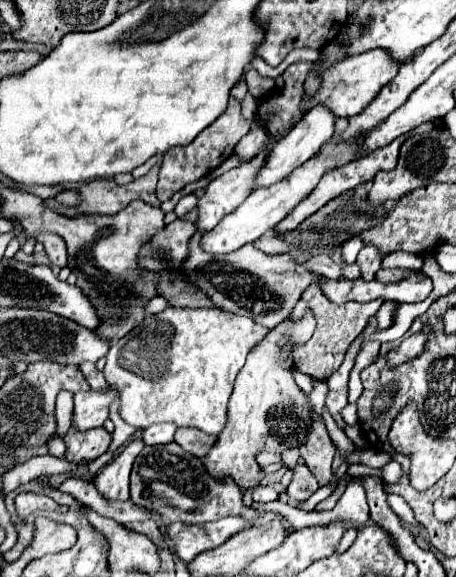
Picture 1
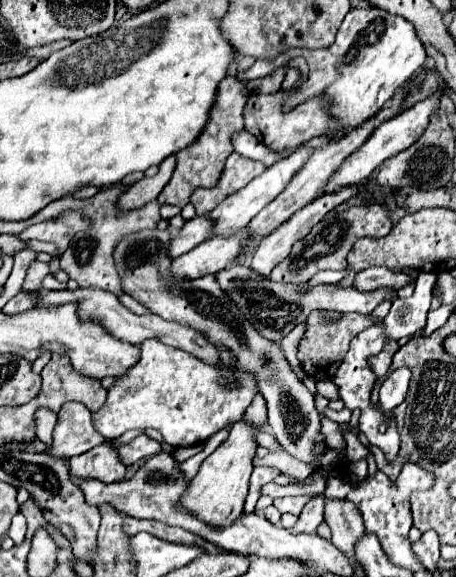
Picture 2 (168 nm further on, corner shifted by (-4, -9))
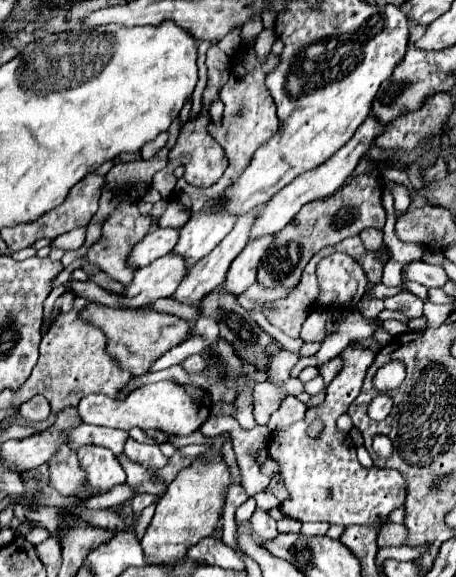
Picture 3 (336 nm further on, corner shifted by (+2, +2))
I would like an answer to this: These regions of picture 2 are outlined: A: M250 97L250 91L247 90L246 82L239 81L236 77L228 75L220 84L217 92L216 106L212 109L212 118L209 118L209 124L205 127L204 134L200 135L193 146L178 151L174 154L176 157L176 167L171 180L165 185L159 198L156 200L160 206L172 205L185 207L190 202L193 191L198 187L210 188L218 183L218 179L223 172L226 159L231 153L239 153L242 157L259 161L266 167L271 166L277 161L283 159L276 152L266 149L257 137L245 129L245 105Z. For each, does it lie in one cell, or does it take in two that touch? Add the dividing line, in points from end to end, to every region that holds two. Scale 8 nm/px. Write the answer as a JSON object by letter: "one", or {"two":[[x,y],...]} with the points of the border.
{"A":{"two":[[244,129],[237,132],[230,139],[234,151]]}}

